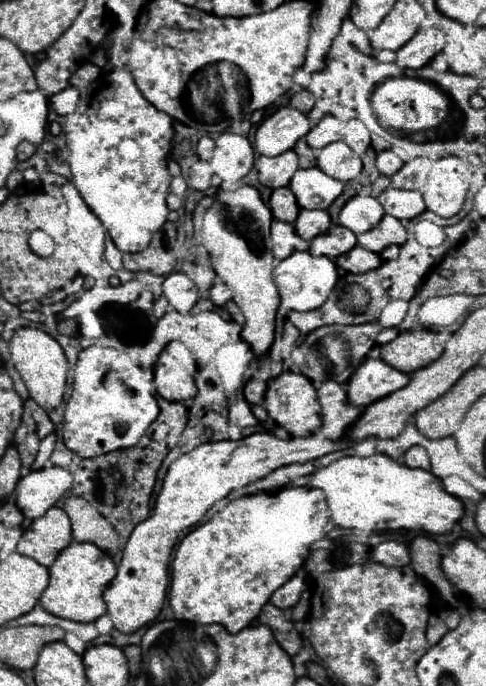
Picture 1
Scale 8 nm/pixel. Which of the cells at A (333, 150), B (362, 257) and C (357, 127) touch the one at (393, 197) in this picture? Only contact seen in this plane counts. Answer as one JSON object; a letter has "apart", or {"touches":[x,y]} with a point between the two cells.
{"A":"apart","B":"apart","C":"apart"}

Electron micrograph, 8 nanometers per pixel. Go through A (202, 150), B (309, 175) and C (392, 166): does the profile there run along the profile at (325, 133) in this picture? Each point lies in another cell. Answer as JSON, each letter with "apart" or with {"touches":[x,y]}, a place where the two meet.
{"A":"apart","B":"apart","C":"apart"}

